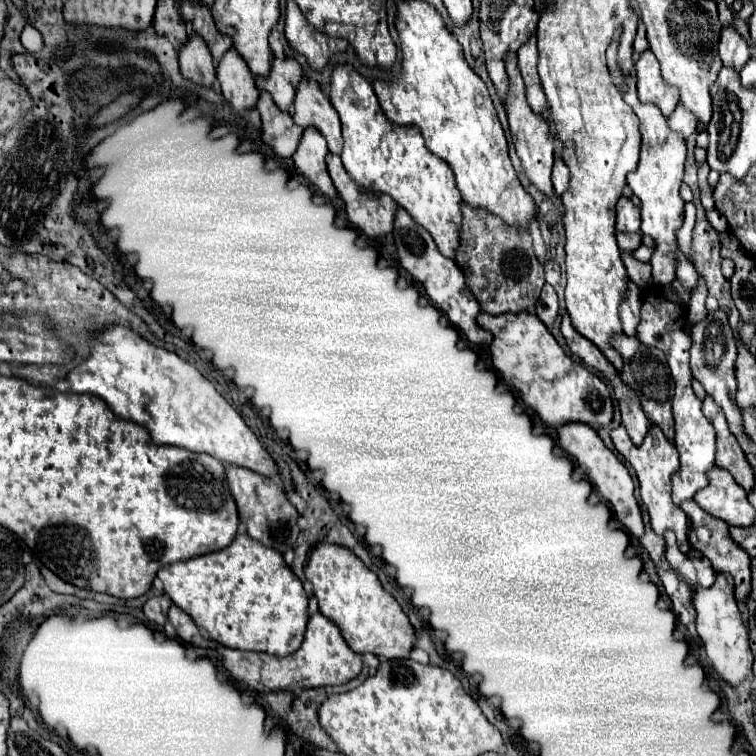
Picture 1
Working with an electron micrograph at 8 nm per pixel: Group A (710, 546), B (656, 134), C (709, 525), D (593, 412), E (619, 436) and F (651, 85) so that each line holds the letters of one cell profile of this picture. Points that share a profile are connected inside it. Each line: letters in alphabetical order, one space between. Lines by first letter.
A C
B
D
E
F

